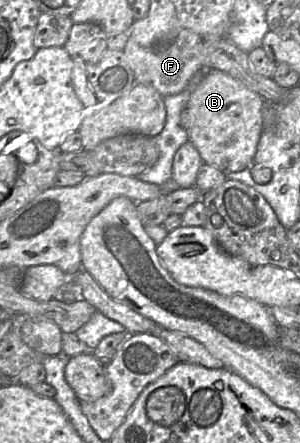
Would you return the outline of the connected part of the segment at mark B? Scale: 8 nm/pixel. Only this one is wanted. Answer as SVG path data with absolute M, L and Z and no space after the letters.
M218 69L207 70L207 74L191 92L186 104L190 113L190 125L186 129L189 141L197 149L203 163L217 167L225 175L250 167L262 133L264 101L261 95L227 73Z

